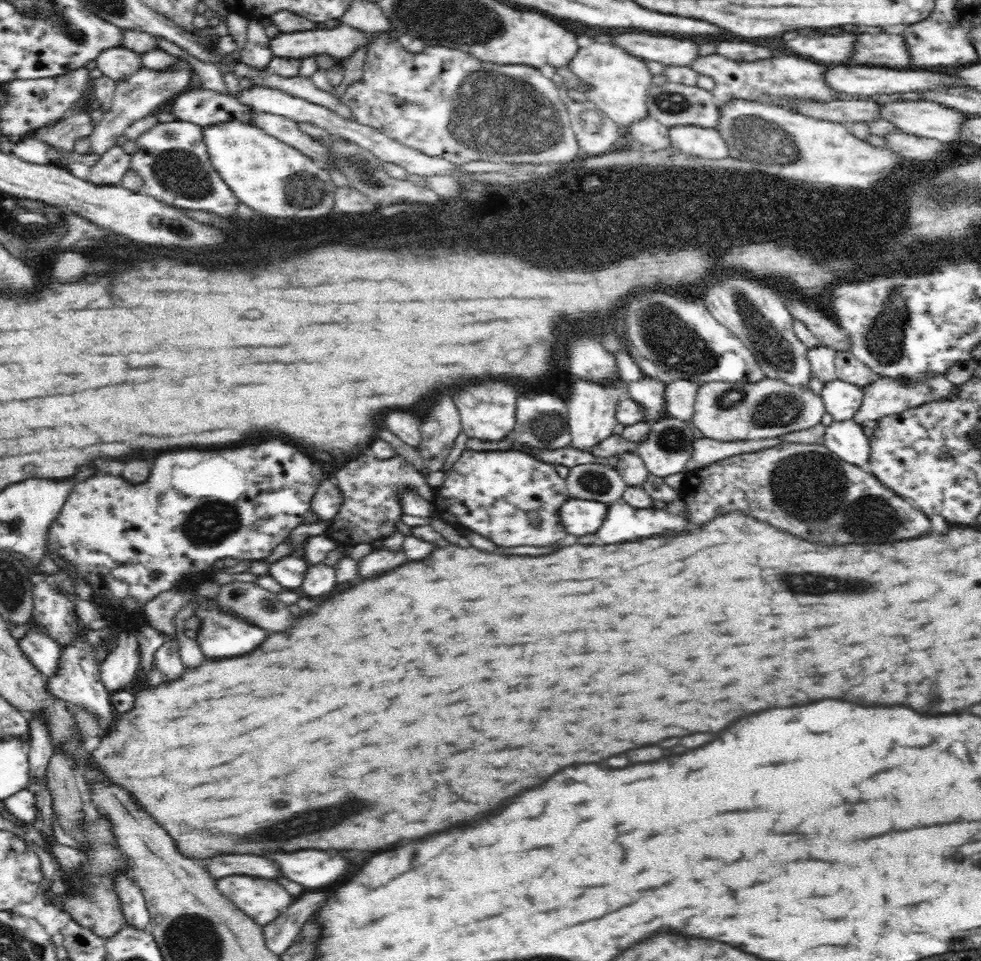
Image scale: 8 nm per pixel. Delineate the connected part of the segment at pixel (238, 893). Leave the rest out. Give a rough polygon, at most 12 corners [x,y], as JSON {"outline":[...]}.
{"outline":[[216,879],[216,888],[260,926],[292,902],[274,879]]}

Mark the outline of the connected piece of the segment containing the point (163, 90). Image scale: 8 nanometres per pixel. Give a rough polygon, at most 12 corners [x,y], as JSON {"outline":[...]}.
{"outline":[[186,62],[172,73],[138,68],[115,80],[89,134],[100,156],[134,122],[194,86]]}

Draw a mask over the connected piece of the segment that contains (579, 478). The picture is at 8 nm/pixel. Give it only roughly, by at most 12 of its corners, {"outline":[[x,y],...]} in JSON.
{"outline":[[603,462],[569,468],[570,497],[606,505],[623,498],[627,484]]}

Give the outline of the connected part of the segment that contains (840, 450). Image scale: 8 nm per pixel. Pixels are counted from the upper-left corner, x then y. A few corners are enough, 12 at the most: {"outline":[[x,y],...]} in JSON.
{"outline":[[852,419],[825,426],[821,444],[868,467],[869,437]]}

